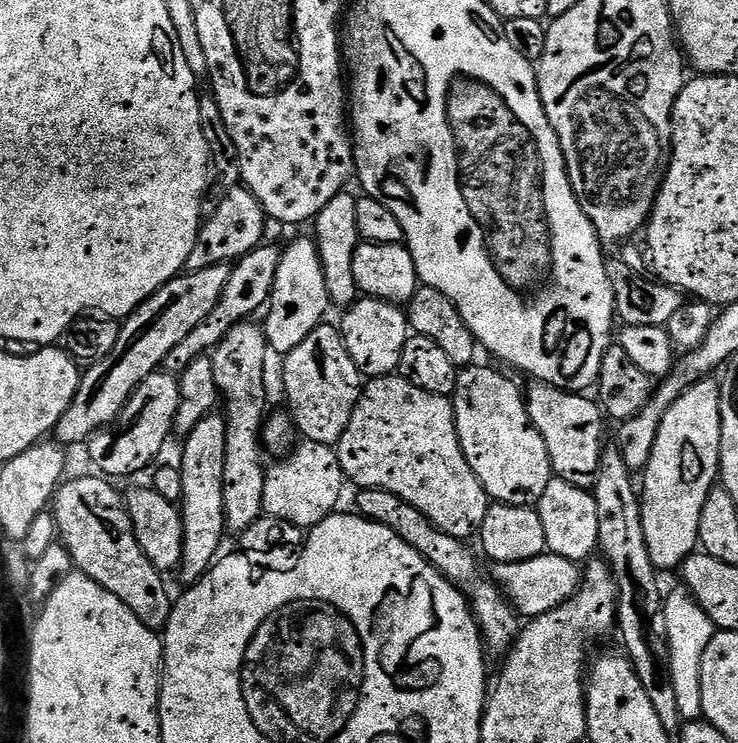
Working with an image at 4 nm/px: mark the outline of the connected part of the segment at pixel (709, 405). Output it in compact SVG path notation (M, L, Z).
M700 378L691 384L666 410L660 423L658 438L654 438L654 454L642 470L644 484L639 489L642 510L642 530L646 534L646 550L650 550L650 562L658 570L679 569L689 556L697 551L700 542L702 506L717 487L720 475L720 443L722 442L722 414L720 413L720 383L716 378Z

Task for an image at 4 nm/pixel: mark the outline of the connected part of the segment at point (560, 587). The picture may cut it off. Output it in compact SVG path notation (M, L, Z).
M551 554L530 558L526 562L493 563L491 567L492 579L507 596L512 607L524 618L541 616L562 606L575 592L579 592L582 583L582 568L579 563Z

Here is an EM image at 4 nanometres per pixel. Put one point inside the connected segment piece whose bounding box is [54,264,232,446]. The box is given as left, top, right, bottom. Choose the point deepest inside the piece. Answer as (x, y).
(146, 336)

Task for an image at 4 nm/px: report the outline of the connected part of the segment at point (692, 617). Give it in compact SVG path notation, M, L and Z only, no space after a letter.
M687 590L668 592L664 601L664 617L666 618L666 634L670 650L670 668L674 682L674 694L678 697L680 715L685 721L698 720L702 716L702 690L700 689L700 671L702 670L702 654L706 646L710 646L714 635L712 619L706 610Z

